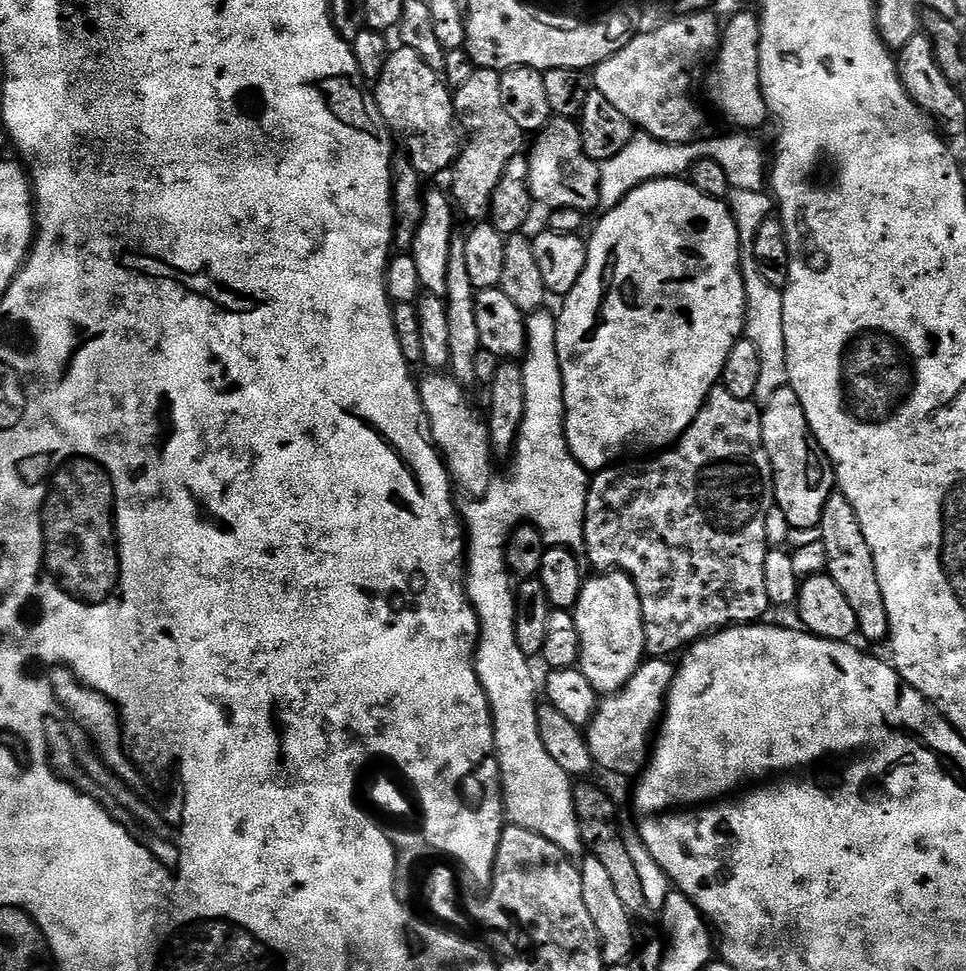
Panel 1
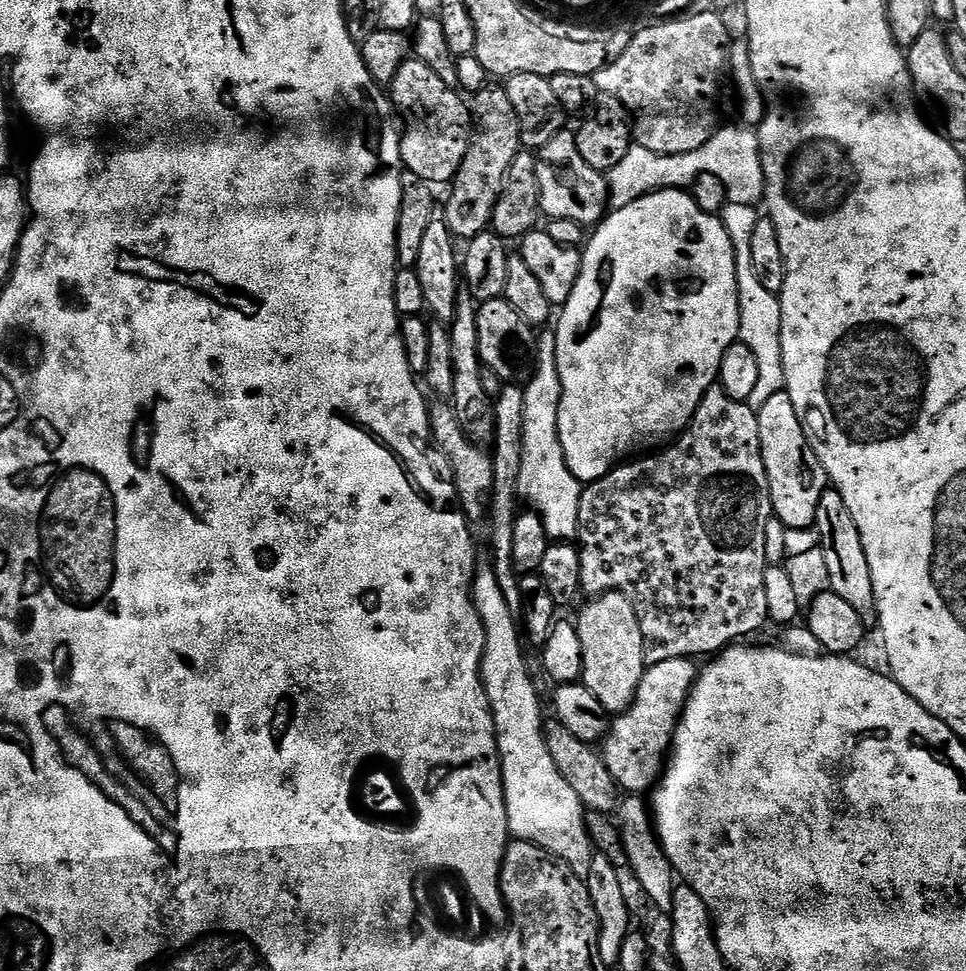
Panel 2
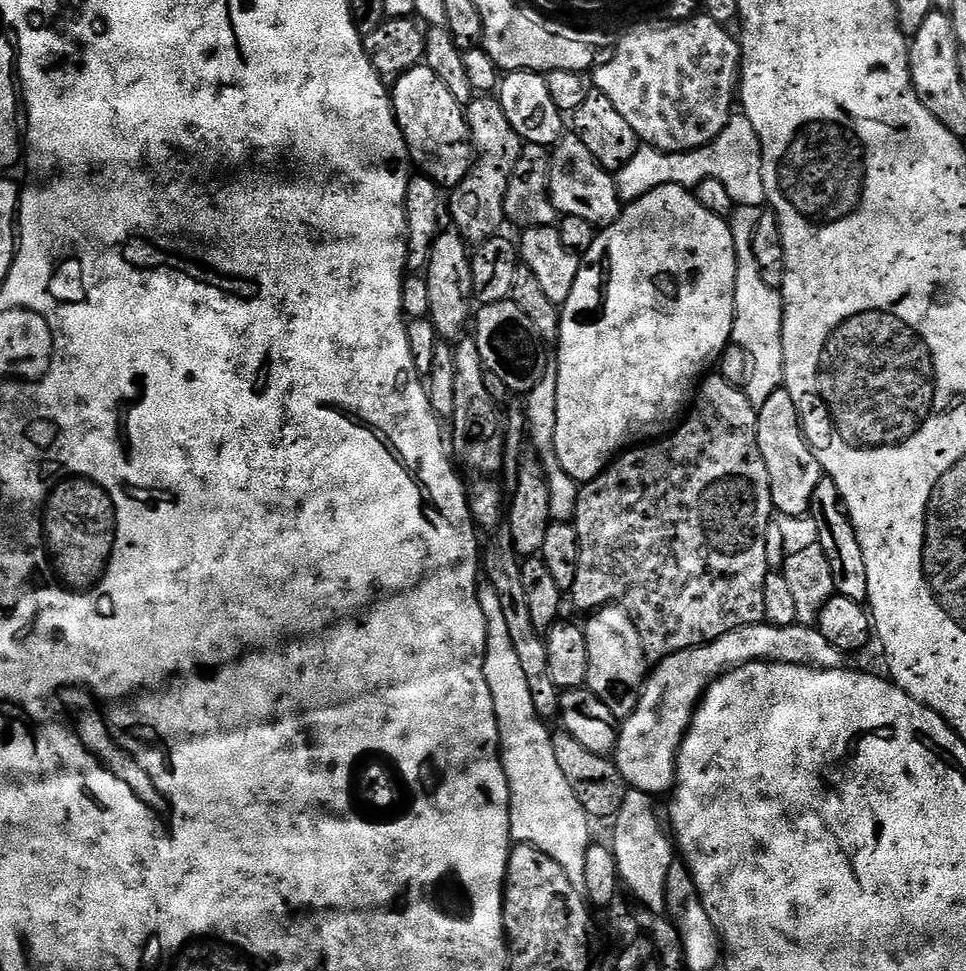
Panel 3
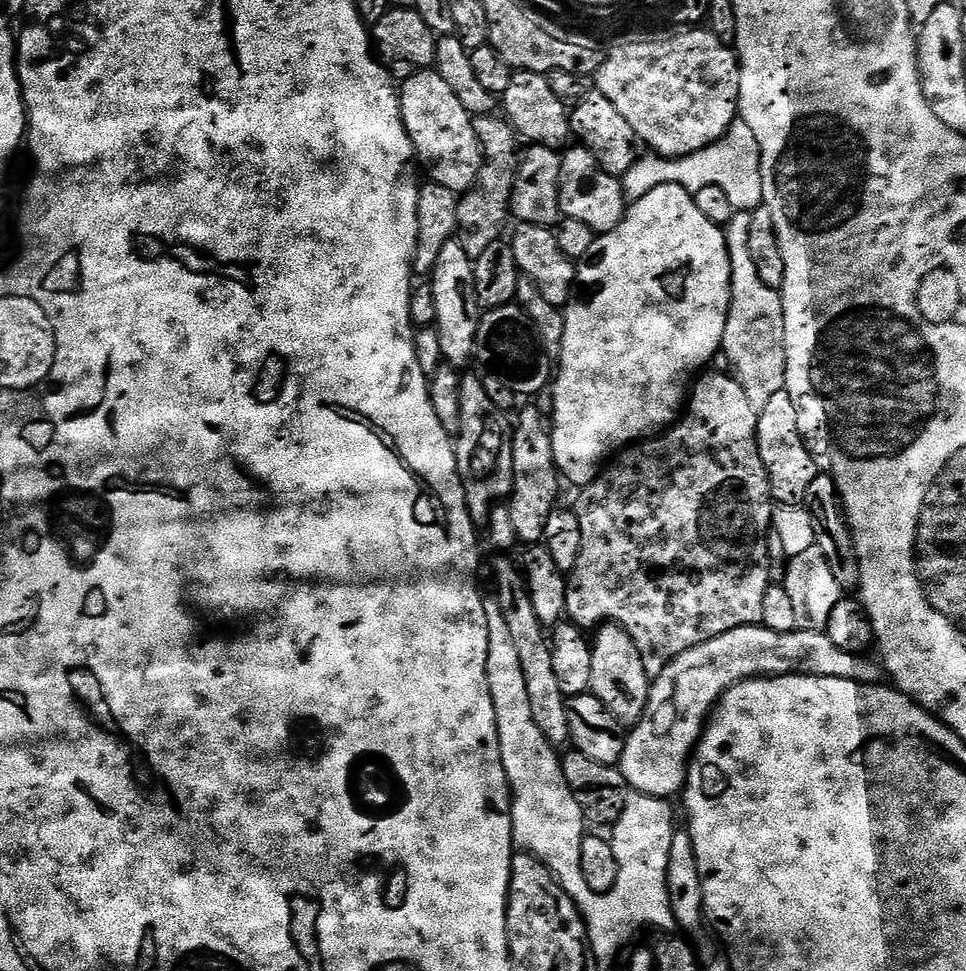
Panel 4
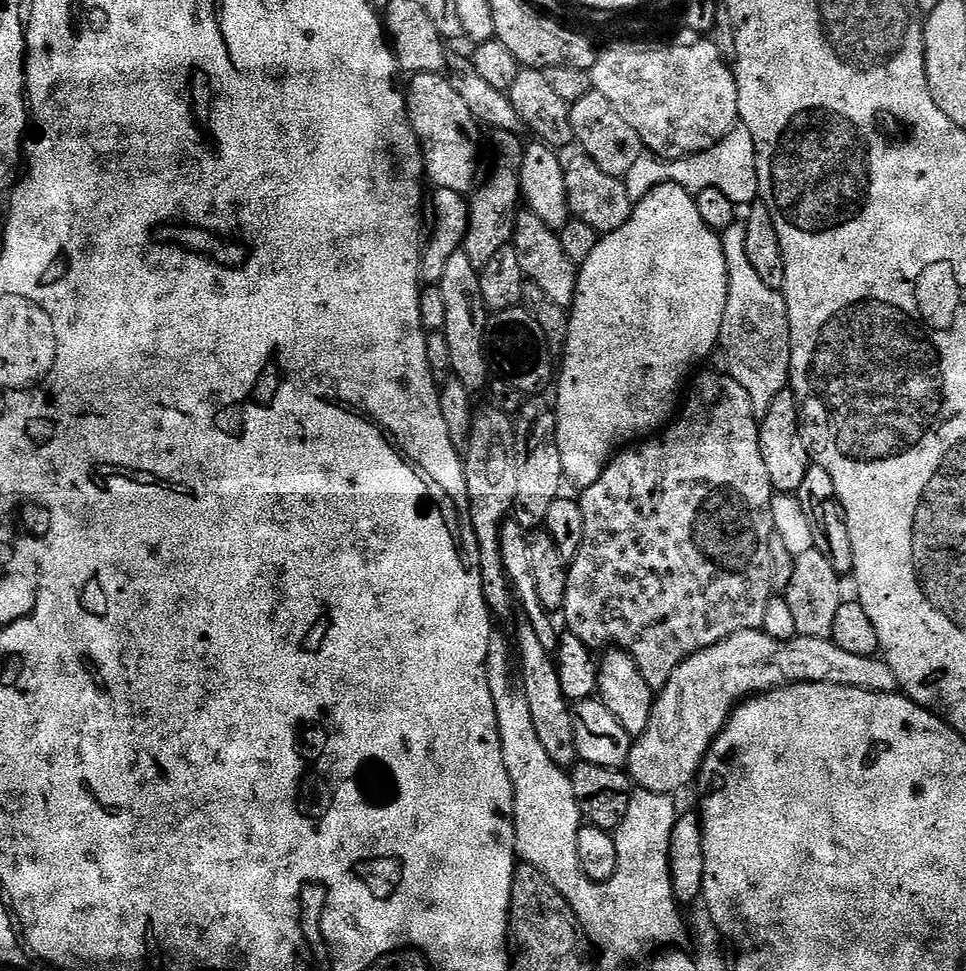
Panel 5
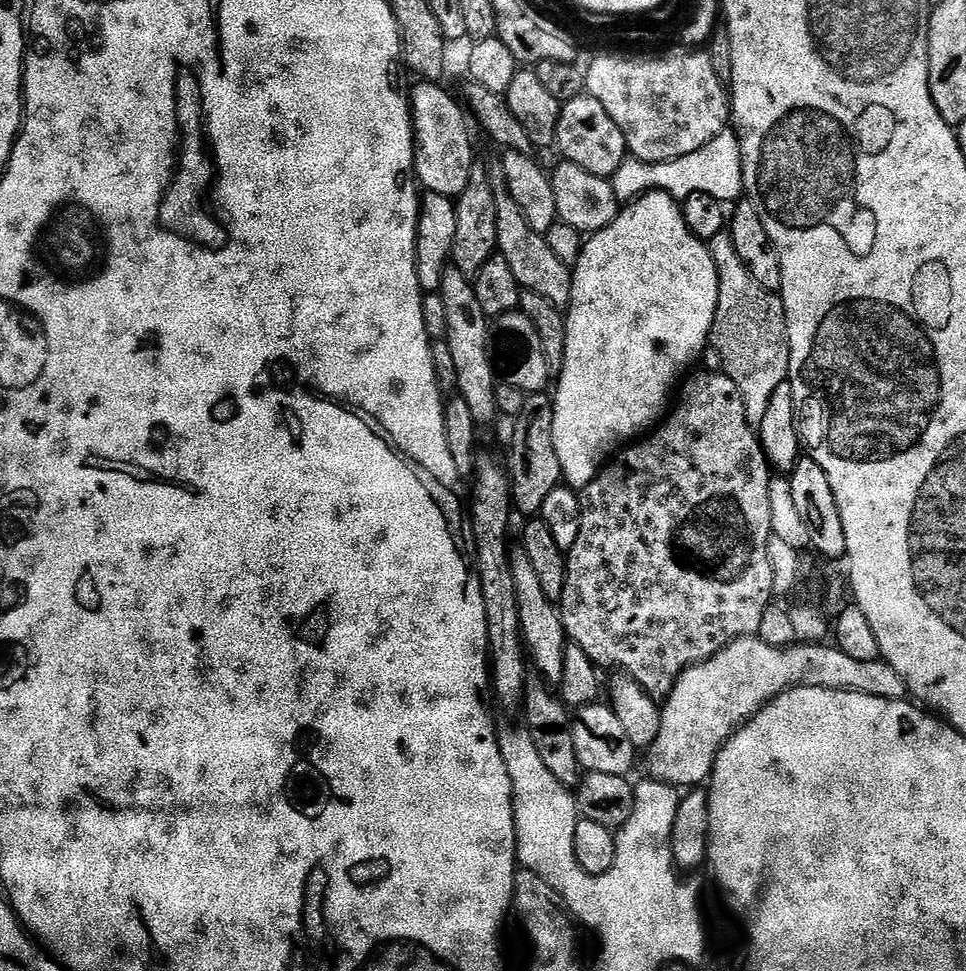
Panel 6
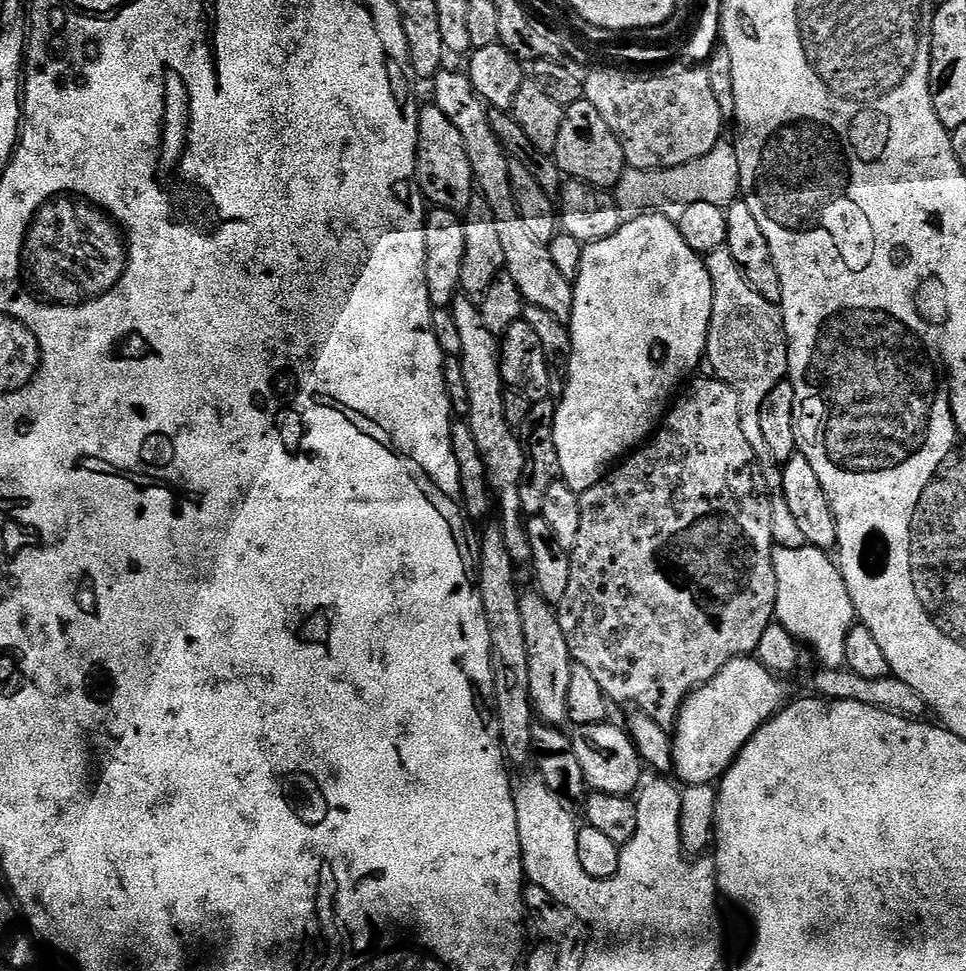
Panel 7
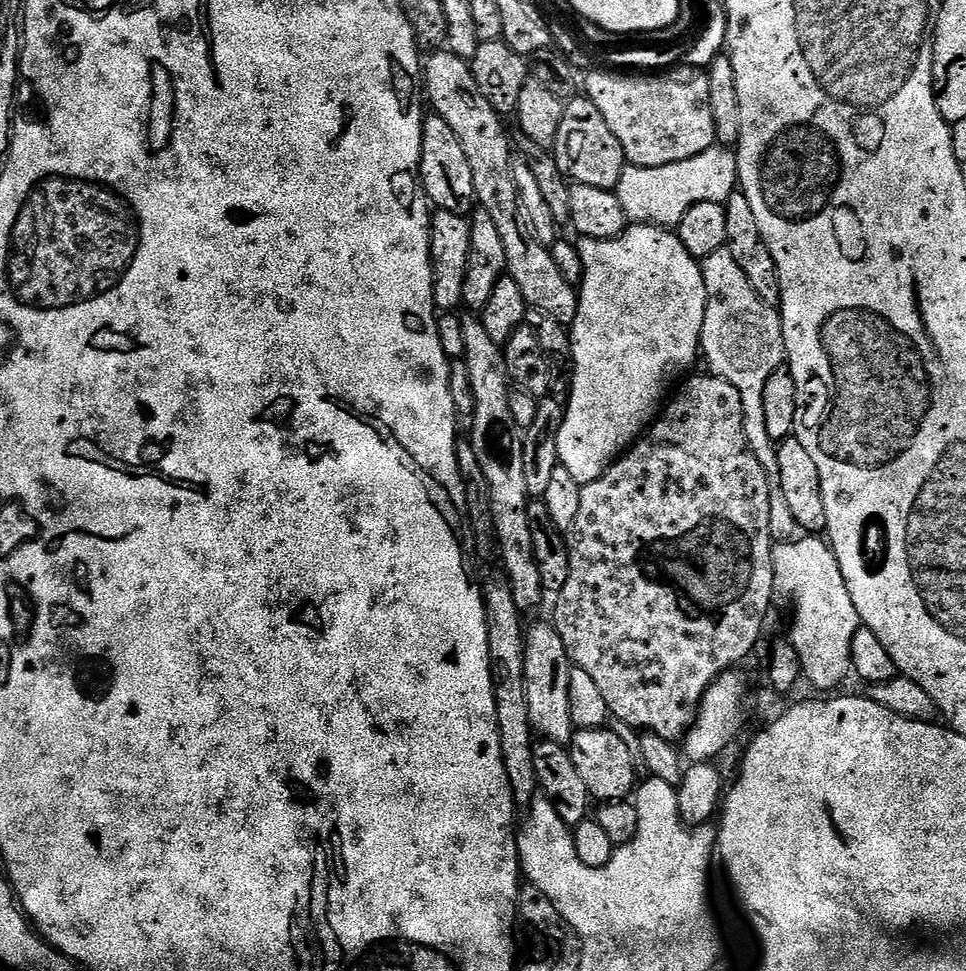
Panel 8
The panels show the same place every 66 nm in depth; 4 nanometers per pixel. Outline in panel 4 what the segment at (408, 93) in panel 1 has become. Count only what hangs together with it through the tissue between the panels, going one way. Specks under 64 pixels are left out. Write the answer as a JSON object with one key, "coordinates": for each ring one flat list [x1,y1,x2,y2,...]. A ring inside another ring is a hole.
{"coordinates":[[434,70,416,72,410,79,399,85,400,113,402,122,408,131,410,142,416,148,416,158,421,169,428,171,427,179,438,186,446,186,446,190,454,190,458,194,471,192,476,187,480,178,480,165,482,153,480,139,472,125,474,117,458,102,454,90,442,82,442,78]]}

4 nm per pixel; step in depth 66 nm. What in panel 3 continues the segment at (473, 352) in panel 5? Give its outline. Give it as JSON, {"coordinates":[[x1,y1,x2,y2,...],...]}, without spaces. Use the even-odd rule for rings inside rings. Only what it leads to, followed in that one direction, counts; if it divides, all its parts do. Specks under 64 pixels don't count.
{"coordinates":[[448,226,440,231,426,269,426,279,430,286,430,310,428,319,434,322,436,332,445,341,452,342,465,335,464,327,469,327,474,316,472,298,472,262,469,245,456,233,455,228]]}

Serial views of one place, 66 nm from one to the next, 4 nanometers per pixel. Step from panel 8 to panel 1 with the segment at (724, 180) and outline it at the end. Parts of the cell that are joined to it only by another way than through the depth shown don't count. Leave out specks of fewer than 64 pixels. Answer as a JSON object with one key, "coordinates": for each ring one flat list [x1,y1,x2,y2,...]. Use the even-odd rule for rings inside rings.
{"coordinates":[[736,134,740,136,724,136,721,140,704,140,690,144,667,144,655,140,652,136,633,135,632,141,622,150,622,154,614,154,614,158,600,164,600,208,607,210,618,206,626,194,630,194,638,186,651,180,680,178,699,160,713,160,726,170,726,178,733,188,761,191,766,184,766,160,760,144,752,134]]}

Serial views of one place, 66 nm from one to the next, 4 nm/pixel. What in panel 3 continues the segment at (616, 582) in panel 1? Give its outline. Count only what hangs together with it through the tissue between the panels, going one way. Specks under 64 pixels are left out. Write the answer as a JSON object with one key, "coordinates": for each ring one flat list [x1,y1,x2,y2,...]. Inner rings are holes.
{"coordinates":[[609,606,607,608,597,608,595,612,587,617,588,621,583,621,582,627,586,634,586,647,590,654,590,670,588,671,588,683,586,687,602,702,606,702,610,714,614,714,617,721,623,722,628,719,640,701,640,690,644,686,646,679,646,661,642,650,642,638,638,638,638,630,630,618,630,614,625,608]]}

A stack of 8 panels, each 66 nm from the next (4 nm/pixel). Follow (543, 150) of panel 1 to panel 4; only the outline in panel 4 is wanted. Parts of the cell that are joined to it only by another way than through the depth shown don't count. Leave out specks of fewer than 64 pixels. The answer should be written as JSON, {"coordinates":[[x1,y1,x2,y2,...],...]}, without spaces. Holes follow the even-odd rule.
{"coordinates":[[569,147,560,158,560,211,578,222,586,222,586,226,598,234,614,230,626,211,624,185,617,177,602,170,590,150,575,147]]}

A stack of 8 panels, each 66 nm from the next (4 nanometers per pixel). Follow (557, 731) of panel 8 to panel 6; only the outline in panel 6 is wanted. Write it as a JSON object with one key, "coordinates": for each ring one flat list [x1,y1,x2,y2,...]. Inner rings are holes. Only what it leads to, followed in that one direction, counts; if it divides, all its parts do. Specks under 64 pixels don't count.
{"coordinates":[[523,546,511,549,512,573,514,574,514,594,518,594,518,618,520,629,524,635,524,646,530,657,530,664,538,671,539,679,549,685,559,685,562,678,562,662,564,661,564,649,566,637,564,627,560,621,560,613,557,605,542,594,542,586,538,583,538,574,534,574,534,566,530,566,530,554,526,554]]}

